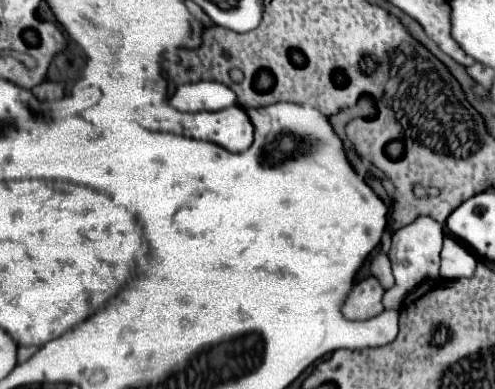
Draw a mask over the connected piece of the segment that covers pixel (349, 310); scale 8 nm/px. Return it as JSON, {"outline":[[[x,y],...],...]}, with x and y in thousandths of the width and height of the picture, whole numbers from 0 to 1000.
{"outline":[[[741,712],[717,728],[689,784],[689,805],[697,820],[733,825],[766,810],[774,799],[770,763],[778,743],[758,722],[758,712]]]}

